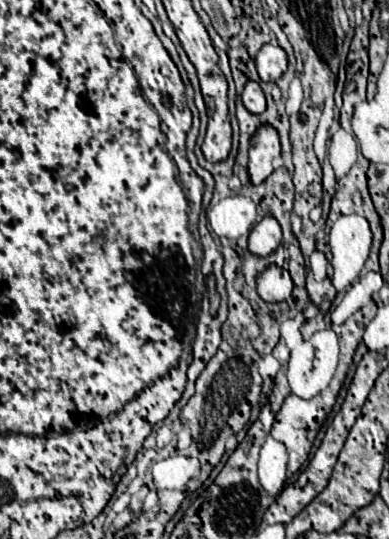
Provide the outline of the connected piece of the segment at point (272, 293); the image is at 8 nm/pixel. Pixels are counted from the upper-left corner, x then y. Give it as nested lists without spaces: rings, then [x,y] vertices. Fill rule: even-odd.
[[[269,265],[259,277],[257,277],[257,293],[267,303],[285,301],[291,297],[293,281],[289,277],[287,269],[281,269],[277,265]]]

